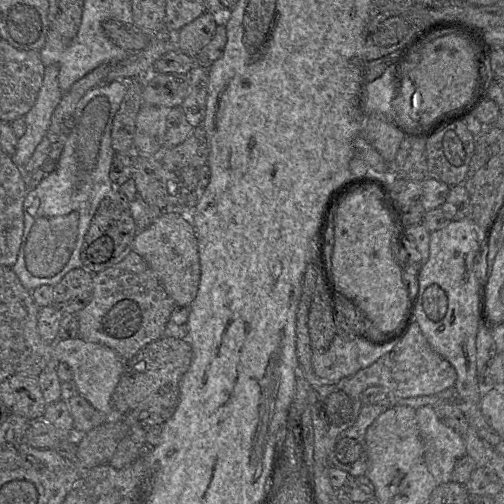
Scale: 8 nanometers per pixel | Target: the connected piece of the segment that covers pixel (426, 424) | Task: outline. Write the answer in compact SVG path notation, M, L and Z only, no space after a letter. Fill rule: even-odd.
M432 406L416 409L424 459L437 484L450 482L455 463L466 455L466 444L459 433L437 417Z

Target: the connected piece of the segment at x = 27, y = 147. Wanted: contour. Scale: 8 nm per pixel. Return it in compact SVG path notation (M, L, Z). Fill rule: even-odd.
M45 66L43 82L32 108L23 117L26 124L24 135L18 139L13 162L24 167L35 148L47 135L53 113L60 103L63 92L59 87L59 66Z

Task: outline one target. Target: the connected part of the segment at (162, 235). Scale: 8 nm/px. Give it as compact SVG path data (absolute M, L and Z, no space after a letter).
M164 211L148 227L137 232L131 250L147 262L176 306L190 306L198 292L200 262L197 238L187 214Z

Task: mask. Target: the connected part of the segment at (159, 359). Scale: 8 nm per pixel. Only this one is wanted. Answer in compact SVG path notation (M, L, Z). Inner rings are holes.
M164 337L149 343L133 358L126 361L126 367L112 395L113 416L124 420L130 427L162 425L175 412L179 403L179 382L188 370L192 360L192 348L187 339Z

